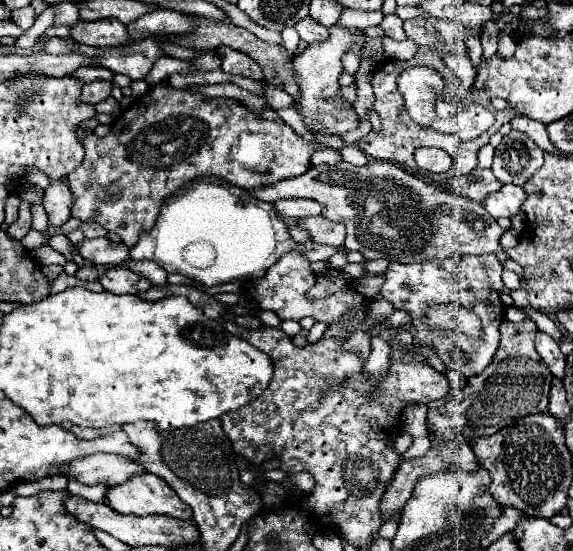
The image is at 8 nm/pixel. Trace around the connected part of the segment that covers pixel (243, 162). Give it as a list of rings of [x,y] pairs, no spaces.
[[[163,83],[153,85],[143,101],[123,111],[107,137],[89,133],[82,140],[85,150],[83,163],[67,177],[74,195],[71,217],[79,221],[93,219],[109,233],[117,233],[127,247],[135,247],[141,233],[151,231],[163,199],[179,191],[185,183],[203,177],[217,177],[241,189],[255,189],[277,179],[303,175],[315,153],[313,143],[297,135],[285,121],[265,121],[251,109],[227,97],[203,97],[199,93],[171,89]]]

